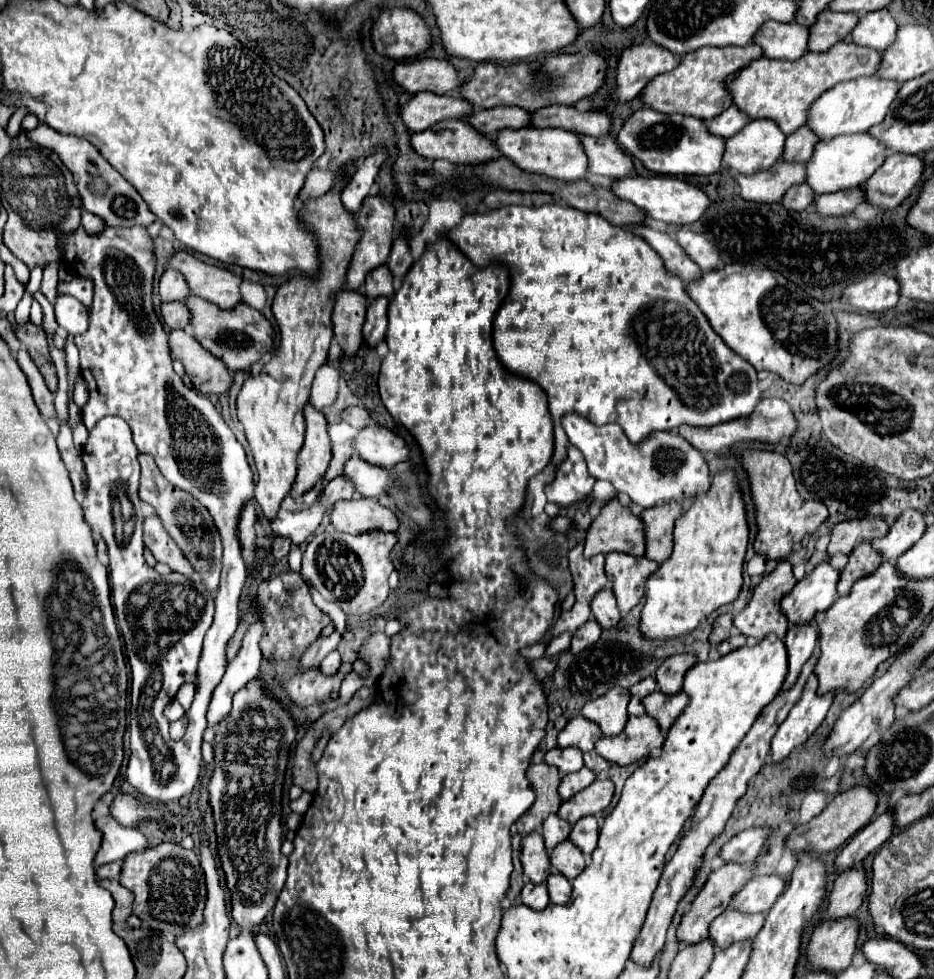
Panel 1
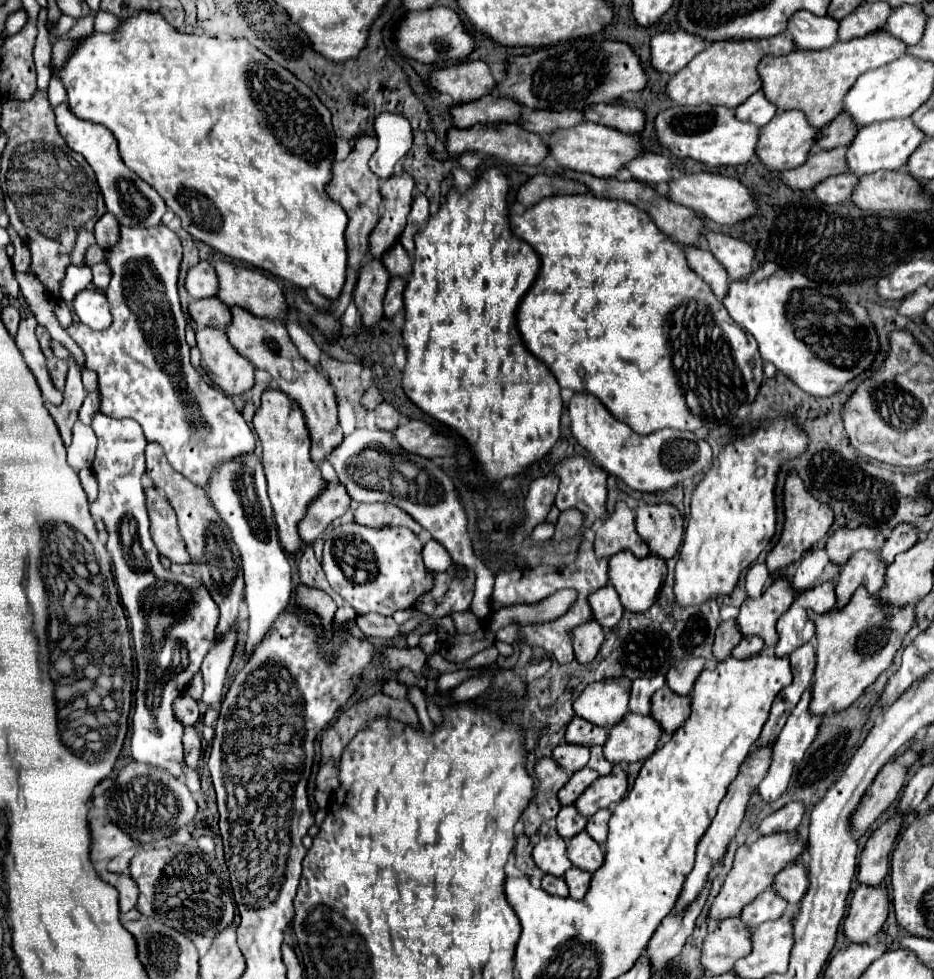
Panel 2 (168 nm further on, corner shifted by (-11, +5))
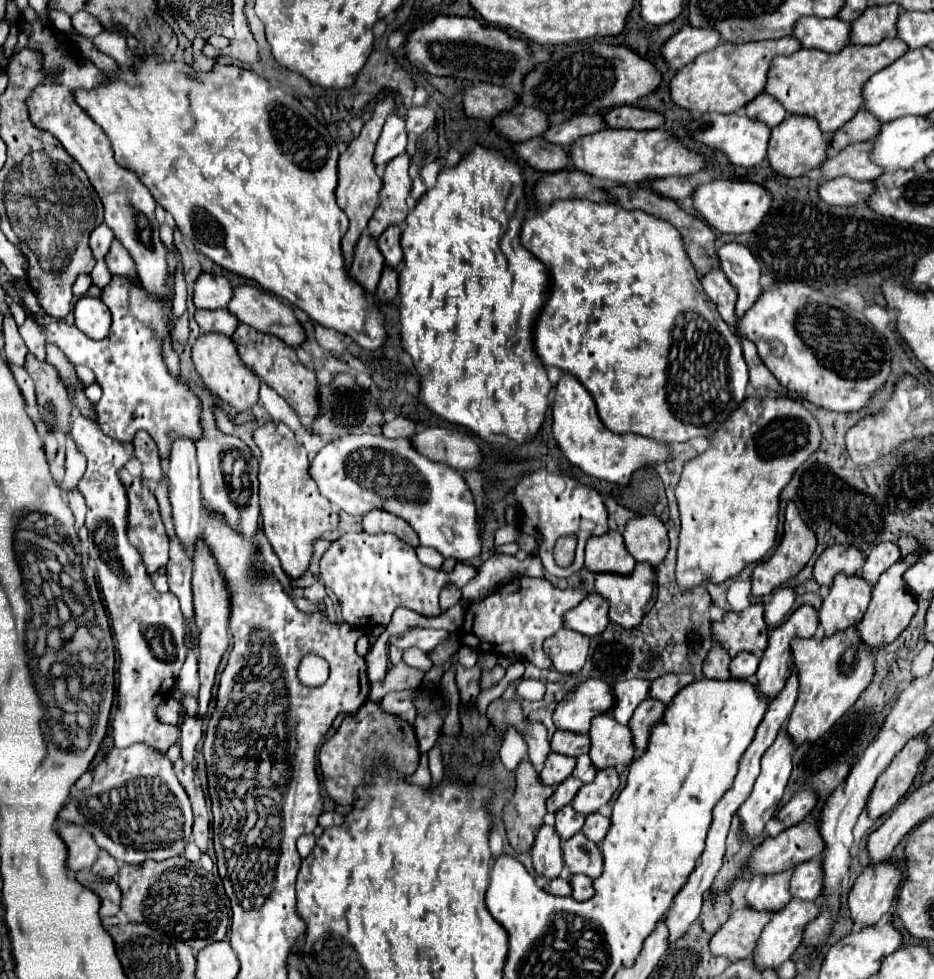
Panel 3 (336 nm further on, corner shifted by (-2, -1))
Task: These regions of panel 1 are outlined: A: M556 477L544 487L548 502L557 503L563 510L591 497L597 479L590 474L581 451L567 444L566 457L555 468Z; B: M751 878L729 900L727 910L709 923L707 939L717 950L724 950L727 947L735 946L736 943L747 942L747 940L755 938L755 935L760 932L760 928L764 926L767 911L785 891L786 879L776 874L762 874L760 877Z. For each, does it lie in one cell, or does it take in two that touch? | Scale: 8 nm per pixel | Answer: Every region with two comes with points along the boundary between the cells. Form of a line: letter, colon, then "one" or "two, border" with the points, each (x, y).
A: one
B: two, border (727, 910), (734, 909), (745, 914), (761, 911), (765, 913)

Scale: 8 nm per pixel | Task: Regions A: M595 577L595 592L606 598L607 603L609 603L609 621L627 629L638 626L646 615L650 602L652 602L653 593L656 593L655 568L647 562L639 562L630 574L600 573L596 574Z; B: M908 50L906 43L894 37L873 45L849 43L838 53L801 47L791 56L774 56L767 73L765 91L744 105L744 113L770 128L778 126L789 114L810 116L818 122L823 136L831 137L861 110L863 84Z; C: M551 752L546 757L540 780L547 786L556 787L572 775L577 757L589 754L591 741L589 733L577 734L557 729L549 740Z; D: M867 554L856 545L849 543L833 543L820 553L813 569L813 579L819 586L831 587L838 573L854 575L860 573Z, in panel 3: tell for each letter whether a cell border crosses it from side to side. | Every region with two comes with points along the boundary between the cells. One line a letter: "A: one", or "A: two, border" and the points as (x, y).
A: one
B: two, border (764, 91), (771, 95), (787, 114)
C: two, border (551, 751), (563, 755), (571, 755), (576, 758)
D: one

